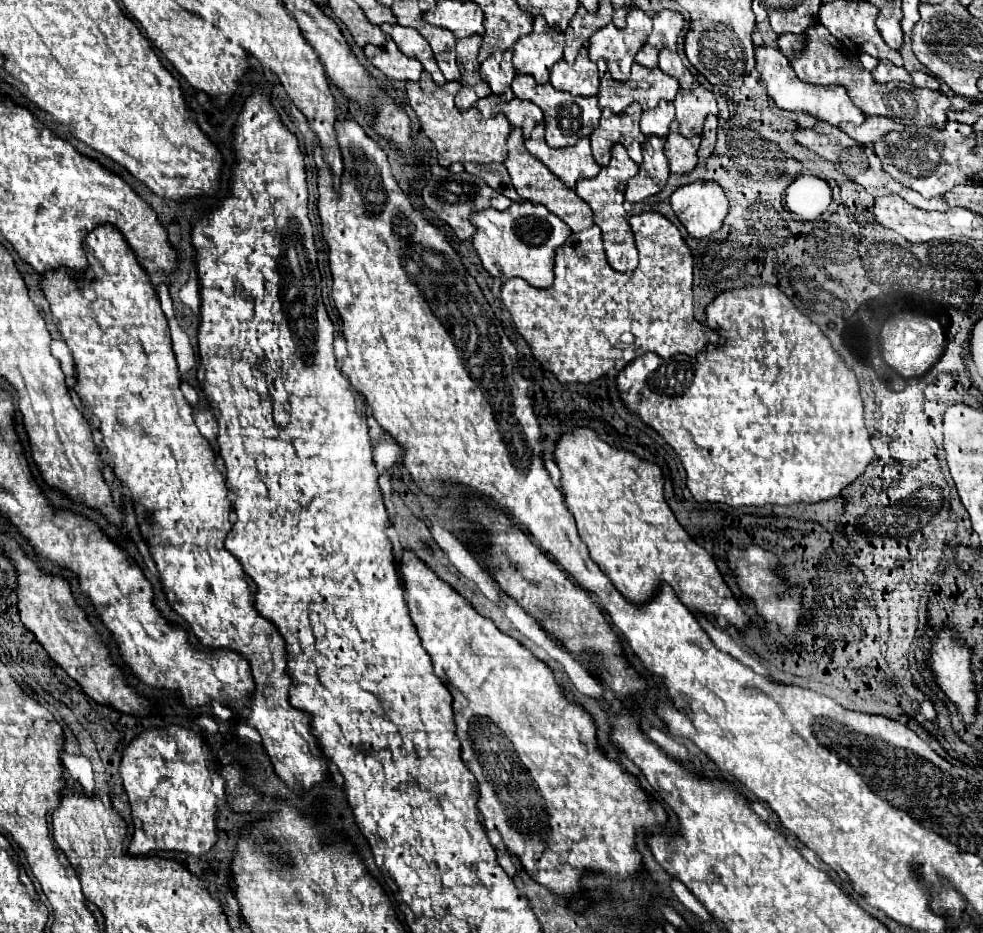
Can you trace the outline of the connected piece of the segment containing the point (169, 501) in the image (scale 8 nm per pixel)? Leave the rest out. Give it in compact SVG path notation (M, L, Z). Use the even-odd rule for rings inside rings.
M113 225L95 227L85 237L83 249L89 259L89 269L85 273L57 269L41 277L57 329L75 357L75 393L81 399L85 415L91 413L101 421L99 431L103 433L103 441L115 465L113 473L123 487L129 489L133 509L139 517L139 529L143 531L149 553L161 573L169 605L189 623L203 647L231 649L249 661L255 693L247 723L259 731L263 747L281 781L295 791L307 793L313 785L327 779L329 763L317 737L311 733L309 715L289 705L291 681L285 673L285 641L277 627L255 611L255 587L251 587L251 579L243 573L241 563L223 545L231 531L231 501L227 497L225 477L215 467L213 447L199 433L193 419L193 407L179 389L181 379L177 377L167 317L161 311L161 303L147 273ZM143 511L153 511L151 523L143 519Z

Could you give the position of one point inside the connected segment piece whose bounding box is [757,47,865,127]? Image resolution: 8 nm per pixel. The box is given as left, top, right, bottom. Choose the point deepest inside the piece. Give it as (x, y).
(831, 104)

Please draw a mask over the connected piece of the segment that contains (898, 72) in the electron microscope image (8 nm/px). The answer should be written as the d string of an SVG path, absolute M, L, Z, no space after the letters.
M881 59L879 65L871 73L873 73L873 79L877 83L889 83L889 81L905 81L905 83L911 83L911 75L905 71L905 67L895 67L887 59Z

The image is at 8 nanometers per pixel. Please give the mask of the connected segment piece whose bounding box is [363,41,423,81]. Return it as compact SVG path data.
M387 41L379 47L375 45L365 45L363 47L365 57L375 65L381 73L385 73L389 79L397 81L419 81L419 75L423 73L423 67L419 61L405 57L395 43Z

